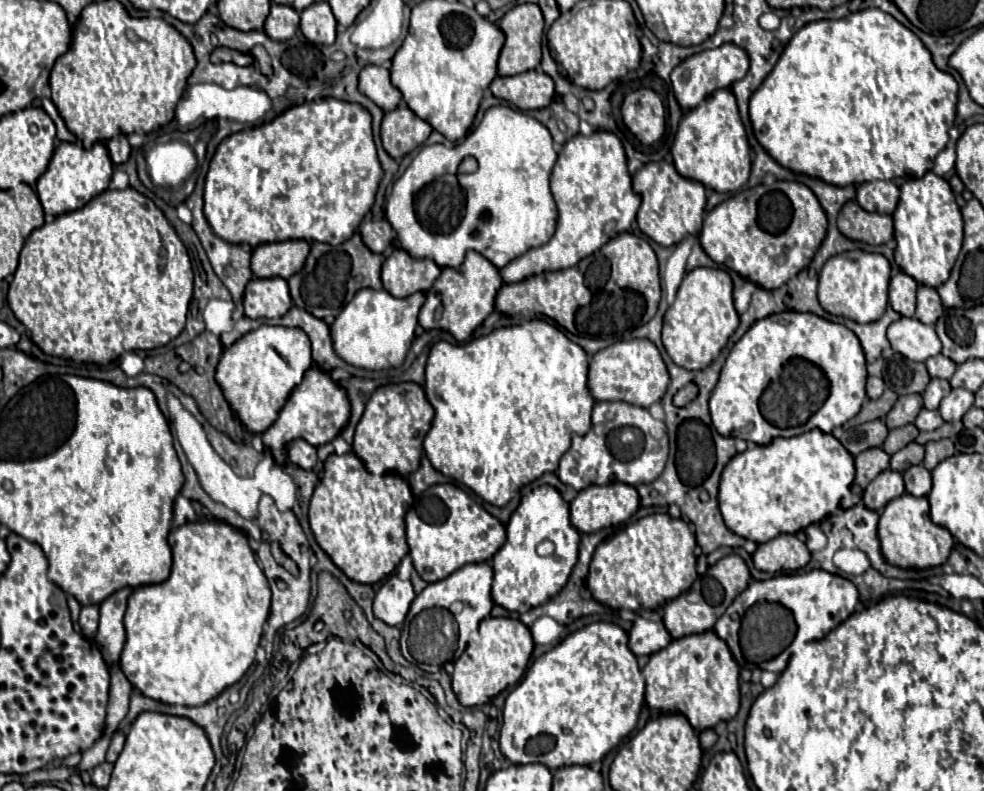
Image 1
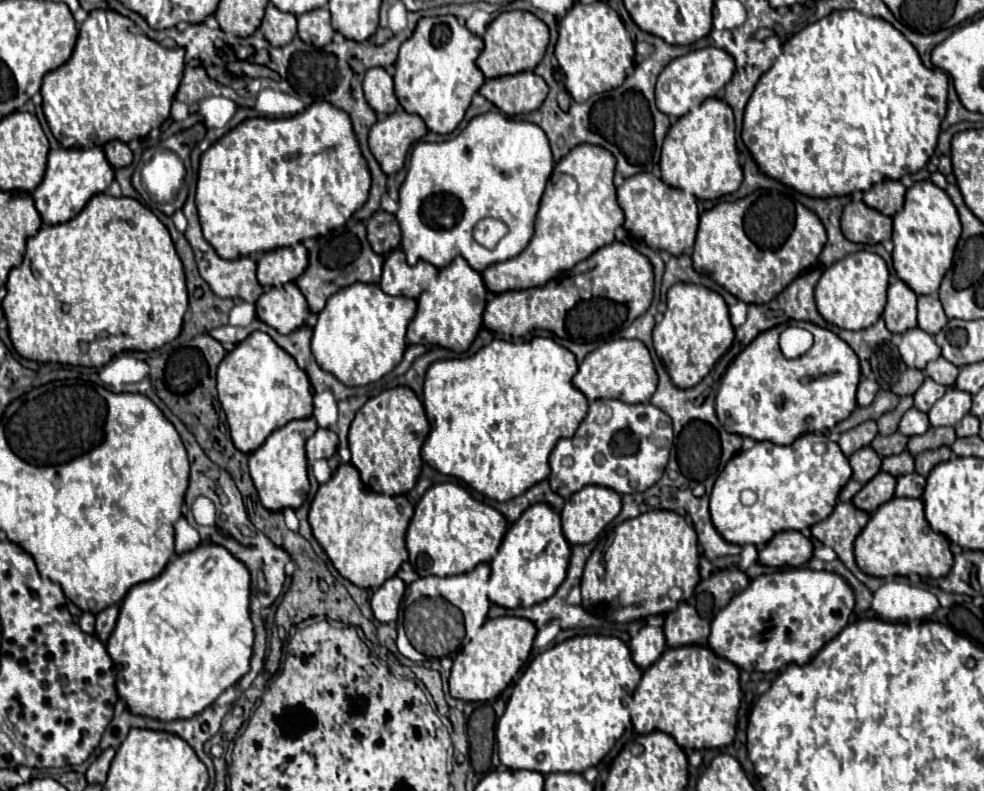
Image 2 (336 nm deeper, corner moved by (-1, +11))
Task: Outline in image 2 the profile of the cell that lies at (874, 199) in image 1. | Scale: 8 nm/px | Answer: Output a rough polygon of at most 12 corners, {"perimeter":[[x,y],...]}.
{"perimeter":[[883,181],[863,193],[869,207],[889,217],[901,209],[905,187]]}

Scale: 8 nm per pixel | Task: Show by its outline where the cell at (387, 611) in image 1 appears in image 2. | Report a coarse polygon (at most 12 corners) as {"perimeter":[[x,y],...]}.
{"perimeter":[[399,577],[387,579],[371,597],[379,623],[393,623],[405,593]]}

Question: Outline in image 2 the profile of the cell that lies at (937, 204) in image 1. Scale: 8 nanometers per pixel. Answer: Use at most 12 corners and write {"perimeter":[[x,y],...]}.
{"perimeter":[[917,181],[893,217],[893,269],[937,295],[962,225],[951,199]]}

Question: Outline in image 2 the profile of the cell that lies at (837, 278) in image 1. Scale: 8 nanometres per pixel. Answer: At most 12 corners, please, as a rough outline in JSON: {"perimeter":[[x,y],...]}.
{"perimeter":[[857,251],[815,287],[827,323],[865,329],[883,315],[889,269]]}

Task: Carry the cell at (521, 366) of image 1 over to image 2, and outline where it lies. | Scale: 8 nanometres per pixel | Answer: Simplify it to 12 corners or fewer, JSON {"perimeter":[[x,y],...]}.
{"perimeter":[[549,337],[435,361],[423,461],[495,501],[587,415]]}

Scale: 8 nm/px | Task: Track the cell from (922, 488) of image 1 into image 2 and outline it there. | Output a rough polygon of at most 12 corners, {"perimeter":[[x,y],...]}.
{"perimeter":[[919,473],[897,479],[895,497],[919,499],[925,477]]}

